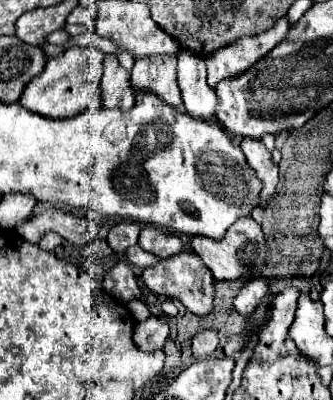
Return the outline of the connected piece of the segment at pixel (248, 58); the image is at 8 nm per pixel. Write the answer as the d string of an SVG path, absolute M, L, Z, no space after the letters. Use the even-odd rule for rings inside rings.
M282 17L278 25L274 25L264 35L242 37L238 39L238 43L232 43L230 47L222 47L222 51L214 51L214 55L206 57L208 85L216 87L224 79L242 75L258 59L270 53L286 37L286 33L288 33L288 25L286 25L286 17Z

